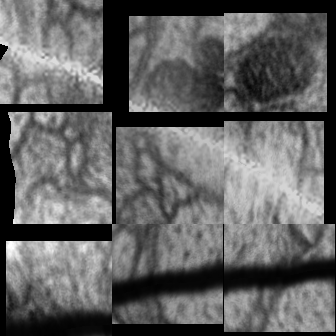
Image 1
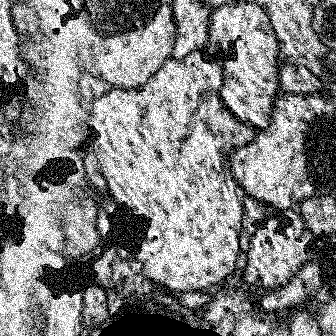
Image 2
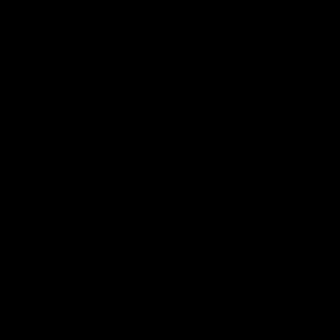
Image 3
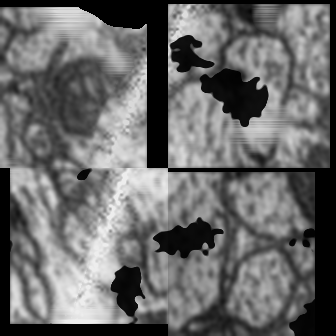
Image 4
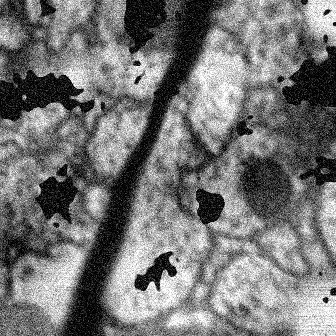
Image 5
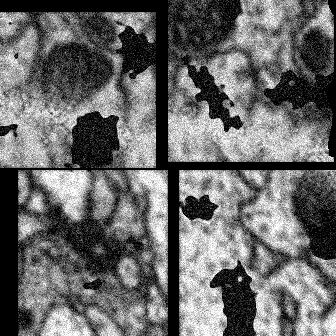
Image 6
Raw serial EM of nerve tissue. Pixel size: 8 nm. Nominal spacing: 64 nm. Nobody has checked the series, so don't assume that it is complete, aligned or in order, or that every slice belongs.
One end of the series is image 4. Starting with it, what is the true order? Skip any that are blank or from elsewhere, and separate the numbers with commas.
4, 6, 2, 1, 5

